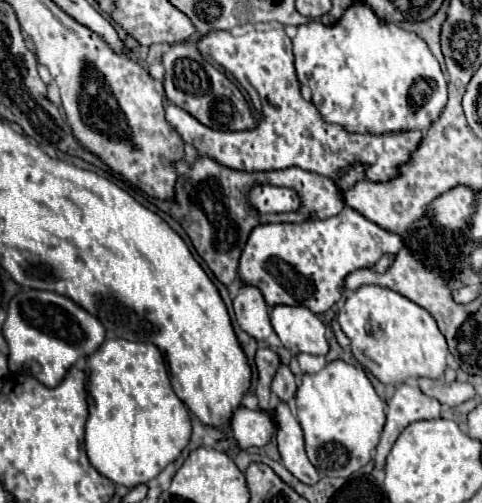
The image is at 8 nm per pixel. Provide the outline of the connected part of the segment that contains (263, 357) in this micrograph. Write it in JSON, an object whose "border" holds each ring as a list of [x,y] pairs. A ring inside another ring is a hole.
{"border":[[[261,345],[257,349],[257,355],[255,355],[255,365],[257,365],[257,375],[259,375],[255,395],[259,399],[259,409],[267,411],[269,409],[269,399],[271,399],[269,397],[271,395],[269,385],[271,385],[271,379],[273,379],[277,367],[281,365],[281,361],[279,361],[277,353],[273,353],[271,349],[267,349],[265,345]]]}

